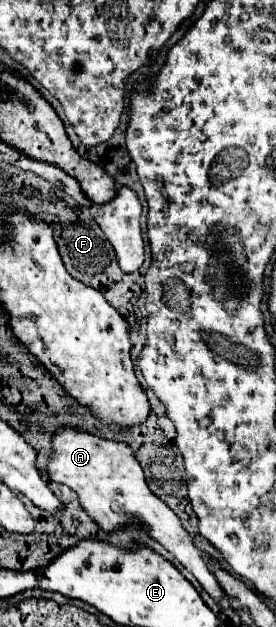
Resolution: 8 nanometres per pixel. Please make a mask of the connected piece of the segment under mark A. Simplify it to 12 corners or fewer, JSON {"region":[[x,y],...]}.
{"region":[[57,428],[47,472],[111,532],[141,522],[215,600],[223,590],[129,444]]}

